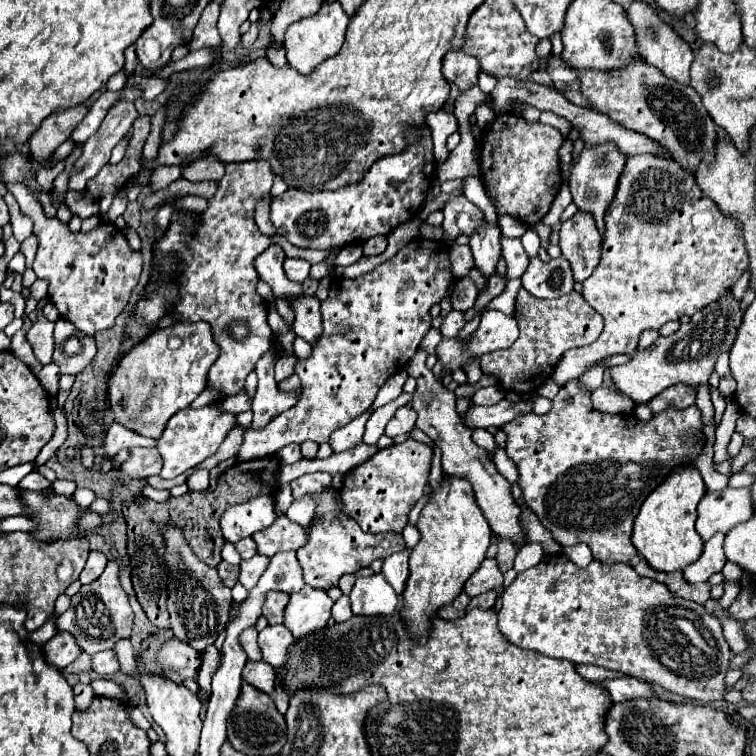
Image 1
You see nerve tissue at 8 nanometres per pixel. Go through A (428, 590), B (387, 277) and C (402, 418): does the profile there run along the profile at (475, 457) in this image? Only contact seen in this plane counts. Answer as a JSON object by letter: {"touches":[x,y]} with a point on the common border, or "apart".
{"A":{"touches":[475,499]},"B":{"touches":[410,358]},"C":{"touches":[416,414]}}

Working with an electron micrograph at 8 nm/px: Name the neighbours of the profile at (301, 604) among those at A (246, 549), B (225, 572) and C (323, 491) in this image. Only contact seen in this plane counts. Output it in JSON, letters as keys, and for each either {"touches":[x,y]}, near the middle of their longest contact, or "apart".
{"A":"apart","B":"apart","C":{"touches":[315,586]}}

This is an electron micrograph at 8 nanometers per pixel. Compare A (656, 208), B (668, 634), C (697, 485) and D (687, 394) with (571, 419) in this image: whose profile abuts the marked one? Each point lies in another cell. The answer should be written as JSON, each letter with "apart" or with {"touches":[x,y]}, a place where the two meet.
{"A":{"touches":[568,382]},"B":{"touches":[609,563]},"C":{"touches":[646,498]},"D":{"touches":[674,408]}}

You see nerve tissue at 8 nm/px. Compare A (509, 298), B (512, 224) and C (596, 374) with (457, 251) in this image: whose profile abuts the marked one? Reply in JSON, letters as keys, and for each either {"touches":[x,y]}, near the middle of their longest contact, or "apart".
{"A":"apart","B":"apart","C":"apart"}

